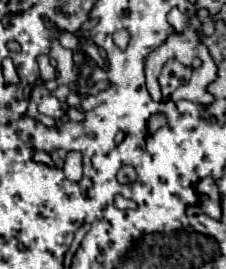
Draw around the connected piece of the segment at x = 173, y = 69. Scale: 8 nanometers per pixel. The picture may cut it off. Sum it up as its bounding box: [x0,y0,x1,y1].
[159,60,191,96]

